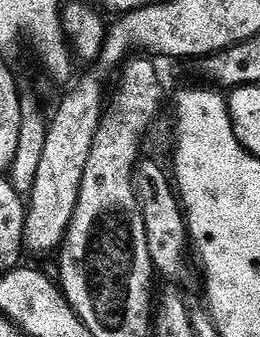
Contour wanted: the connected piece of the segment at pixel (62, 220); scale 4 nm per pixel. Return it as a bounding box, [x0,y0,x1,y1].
[24,75,106,255]

